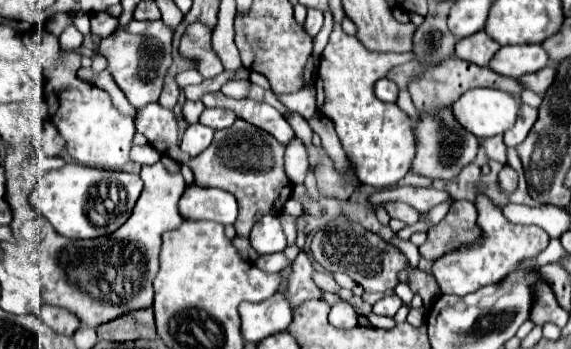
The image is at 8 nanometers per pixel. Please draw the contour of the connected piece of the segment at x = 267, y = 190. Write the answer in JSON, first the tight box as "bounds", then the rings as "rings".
{"bounds":[190,119,292,237],"rings":[[[236,119],[232,127],[214,133],[206,151],[190,159],[190,169],[200,187],[218,187],[232,193],[238,201],[238,219],[234,223],[238,237],[248,237],[254,223],[264,215],[280,215],[292,195],[292,183],[284,171],[284,147],[270,133]]]}

